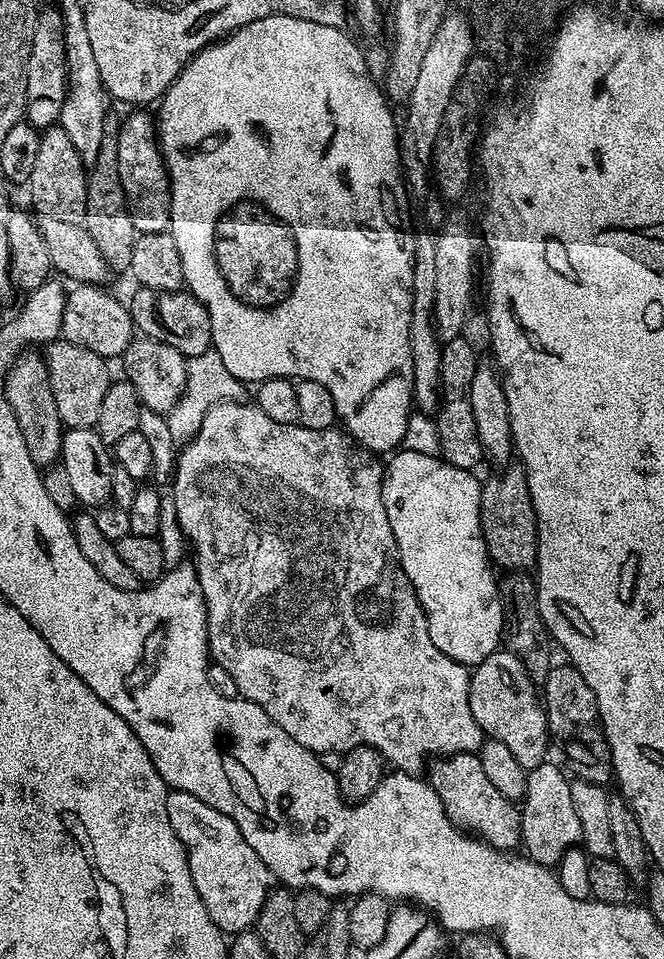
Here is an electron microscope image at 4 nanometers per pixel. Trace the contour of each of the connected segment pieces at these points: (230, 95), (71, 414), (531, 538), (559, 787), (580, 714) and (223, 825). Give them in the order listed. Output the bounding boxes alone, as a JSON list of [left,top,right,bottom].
[[158,16,416,454],[43,338,110,429],[480,466,538,570],[520,762,582,866],[542,662,613,784],[166,791,274,934]]

